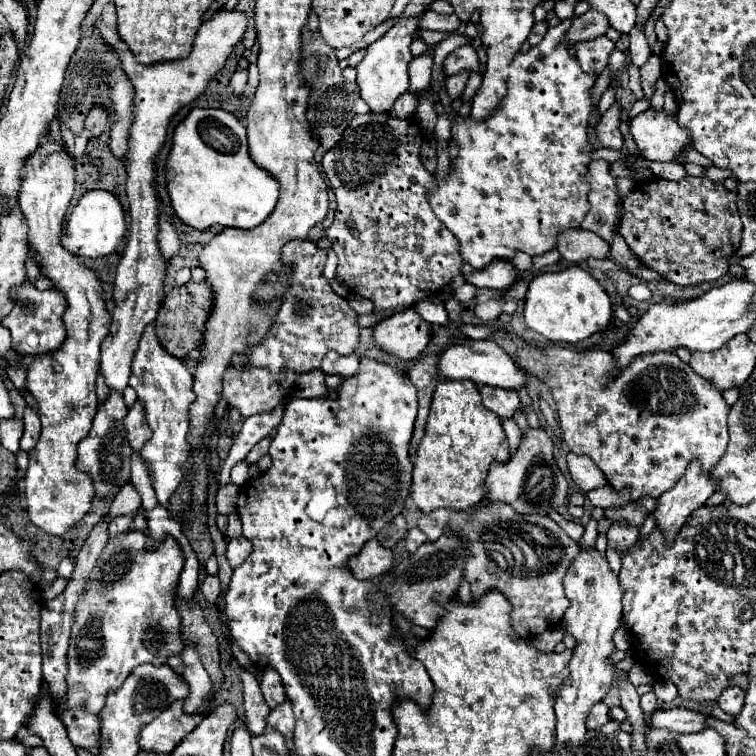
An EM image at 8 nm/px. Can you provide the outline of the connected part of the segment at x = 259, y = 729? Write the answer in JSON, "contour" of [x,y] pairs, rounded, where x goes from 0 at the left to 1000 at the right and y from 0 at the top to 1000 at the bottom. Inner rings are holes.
{"contour":[[[312,878],[317,886],[320,907],[323,907],[323,937],[325,937],[325,955],[333,971],[347,971],[352,963],[352,950],[357,944],[354,931],[347,923],[347,915],[341,910],[341,899],[323,886],[317,878]]]}

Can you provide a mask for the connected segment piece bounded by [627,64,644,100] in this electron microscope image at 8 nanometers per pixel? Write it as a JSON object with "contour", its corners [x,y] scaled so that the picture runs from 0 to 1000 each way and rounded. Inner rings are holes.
{"contour":[[[837,85],[831,86],[831,98],[832,98],[832,116],[837,120],[843,132],[847,132],[852,128],[851,118],[847,107],[847,93],[841,90]]]}

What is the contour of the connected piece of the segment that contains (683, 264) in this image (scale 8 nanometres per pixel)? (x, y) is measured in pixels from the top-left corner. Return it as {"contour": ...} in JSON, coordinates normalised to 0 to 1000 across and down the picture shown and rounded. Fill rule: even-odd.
{"contour":[[[905,233],[897,241],[878,235],[857,238],[825,265],[820,310],[857,354],[868,357],[878,370],[899,378],[950,370],[952,365],[958,365],[963,360],[963,339],[979,323],[979,307],[981,291],[974,278],[974,257],[963,254],[952,241],[942,241],[937,235]]]}

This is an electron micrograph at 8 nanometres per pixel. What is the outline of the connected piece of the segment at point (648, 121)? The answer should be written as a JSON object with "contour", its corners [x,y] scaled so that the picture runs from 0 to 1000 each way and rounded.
{"contour":[[[857,143],[854,148],[844,151],[841,156],[833,159],[833,180],[844,196],[844,204],[857,209],[857,212],[870,212],[870,214],[889,214],[907,193],[913,193],[910,175],[902,172],[894,161],[892,153],[884,153],[878,146],[868,148]]]}

